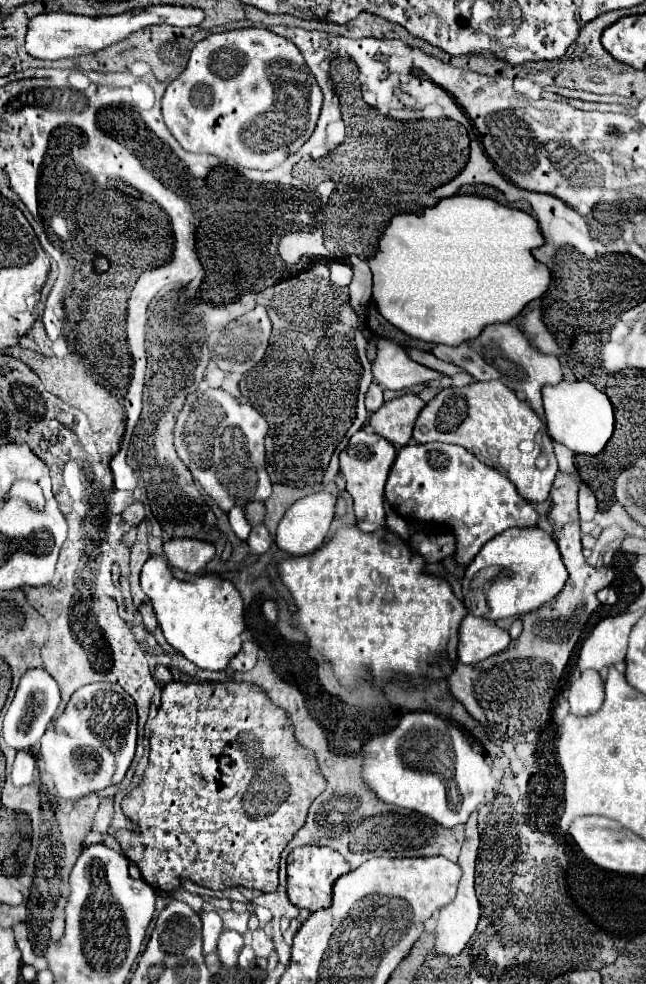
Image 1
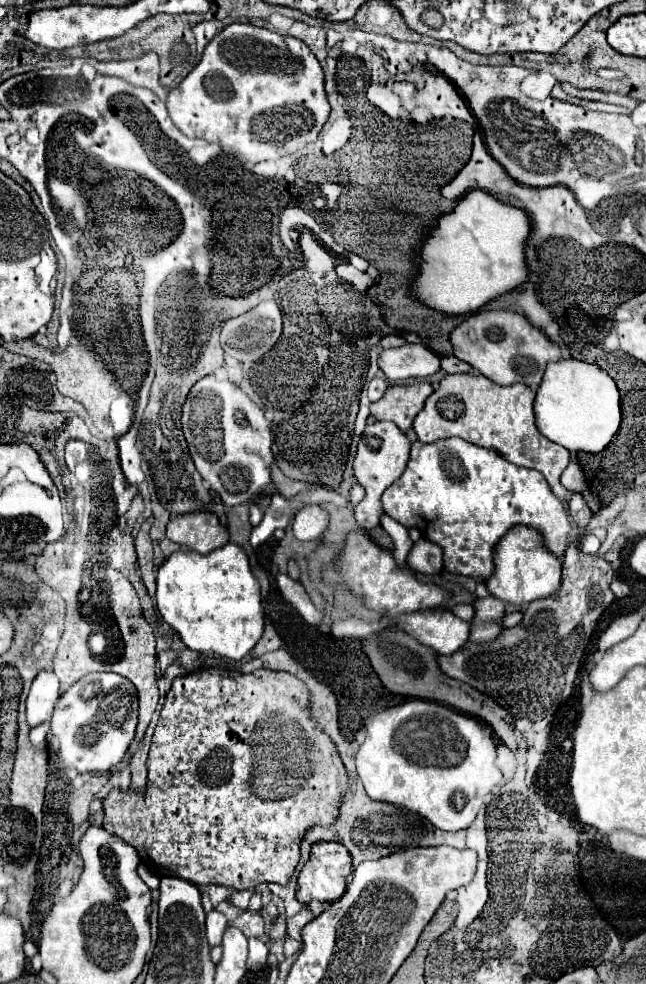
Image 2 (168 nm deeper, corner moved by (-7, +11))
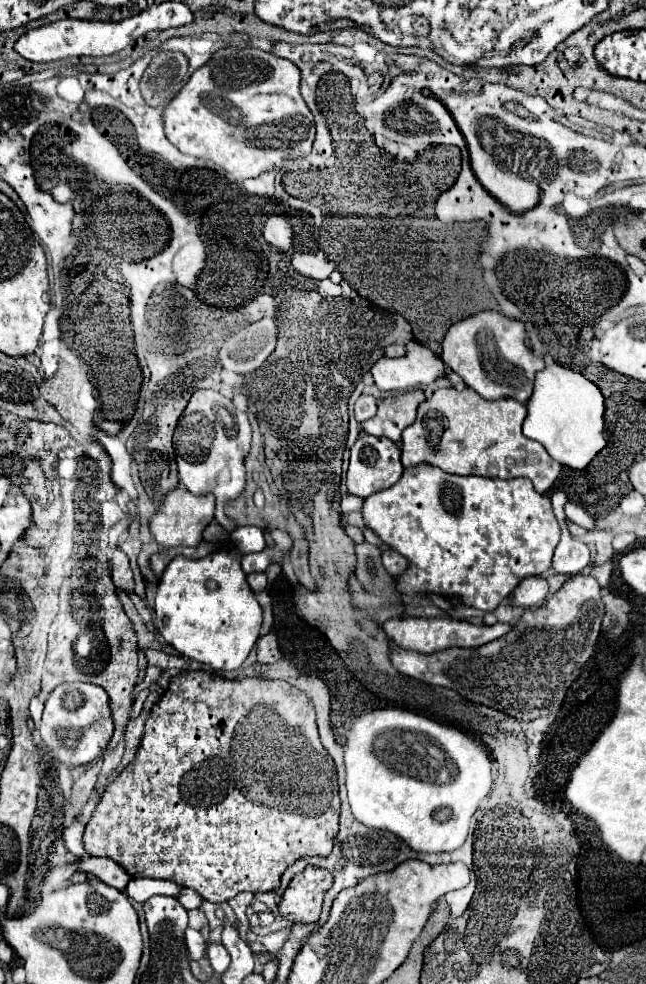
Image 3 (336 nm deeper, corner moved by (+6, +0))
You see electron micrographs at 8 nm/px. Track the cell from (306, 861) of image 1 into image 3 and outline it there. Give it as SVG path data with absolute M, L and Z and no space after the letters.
M305 868L297 874L279 902L279 914L289 922L313 924L319 920L321 904L327 888L331 886L331 874L321 868Z

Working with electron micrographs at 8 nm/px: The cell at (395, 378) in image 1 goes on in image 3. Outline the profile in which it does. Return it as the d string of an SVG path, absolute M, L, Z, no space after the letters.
M419 342L407 344L407 356L381 358L371 374L379 390L407 390L435 382L443 374L443 362Z

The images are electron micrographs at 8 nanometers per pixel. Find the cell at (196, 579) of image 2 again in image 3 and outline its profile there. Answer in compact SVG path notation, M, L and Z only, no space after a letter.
M219 550L199 560L175 556L157 586L155 624L181 656L209 664L213 670L239 668L261 628L261 606L241 570L241 554Z

